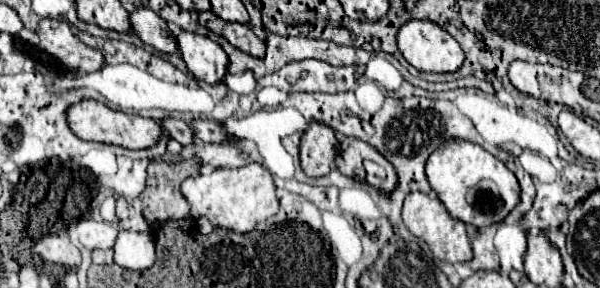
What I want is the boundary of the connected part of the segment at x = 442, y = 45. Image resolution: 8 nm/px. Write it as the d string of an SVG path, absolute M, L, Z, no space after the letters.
M407 21L397 41L403 57L419 71L457 71L465 59L461 45L433 21Z

